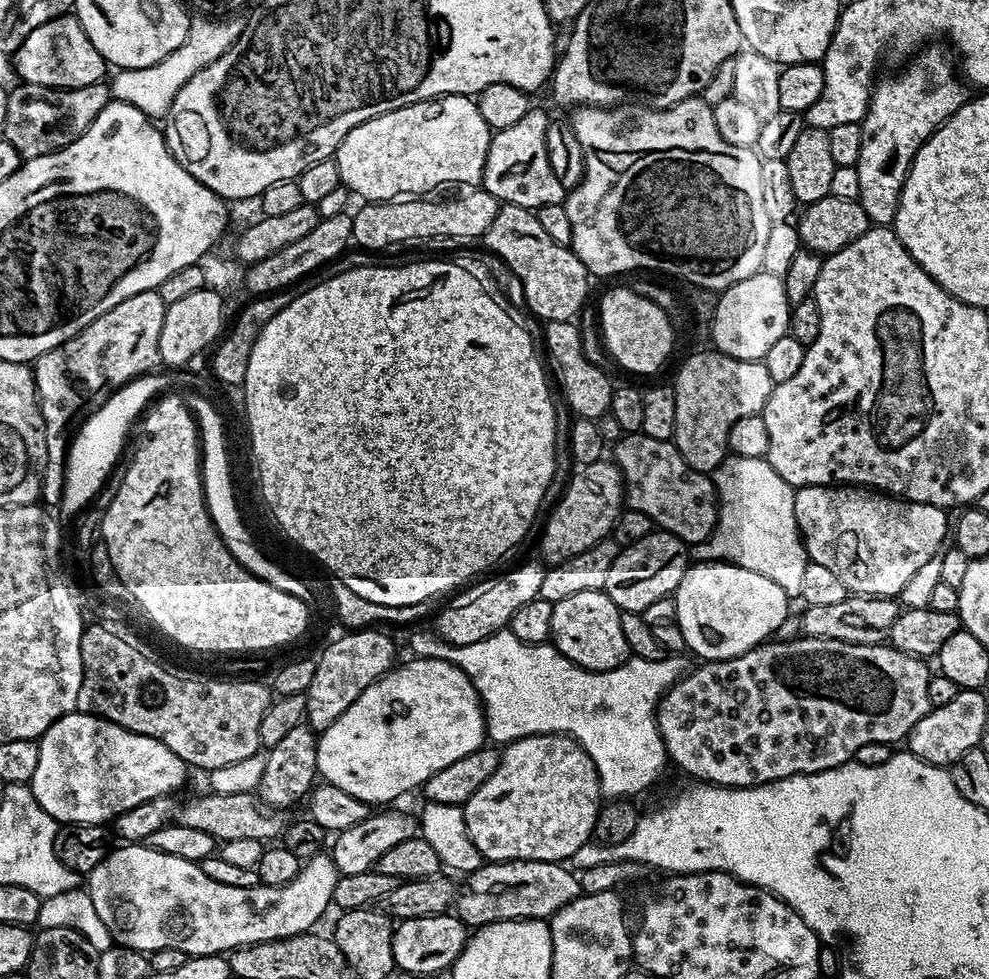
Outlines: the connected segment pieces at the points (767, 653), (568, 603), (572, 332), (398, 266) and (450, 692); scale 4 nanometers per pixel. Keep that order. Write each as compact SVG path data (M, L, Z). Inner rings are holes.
M799 635L795 640L769 639L746 654L738 654L729 660L710 660L697 663L697 668L680 677L656 705L656 722L662 742L665 744L667 759L684 772L697 776L697 781L715 784L726 788L757 788L759 784L769 784L782 778L814 774L822 770L837 768L840 764L849 763L855 757L858 746L866 746L866 742L882 742L895 745L896 740L903 741L908 731L927 714L930 707L926 686L930 669L925 661L918 656L899 652L891 643L882 644L851 644L838 642L821 636Z
M582 590L582 594L573 594L570 598L562 598L562 602L553 604L554 618L552 619L551 643L563 656L570 658L579 668L591 672L614 670L618 665L629 659L630 653L626 646L626 638L622 635L621 610L603 590Z
M549 320L543 325L544 344L548 347L547 363L554 380L556 375L556 380L560 383L563 403L567 404L573 417L596 420L603 412L608 411L614 381L594 361L588 360L584 353L584 340L574 325L572 320Z
M419 260L417 264L396 262L388 267L392 268L383 268L379 262L373 262L364 268L346 270L346 274L332 274L329 275L329 280L324 280L321 284L316 284L313 288L308 288L305 292L301 291L297 294L294 302L290 302L290 306L286 306L286 310L274 314L274 318L270 318L270 322L266 322L262 334L258 334L258 342L254 342L254 350L250 350L250 366L246 366L246 378L242 385L242 391L244 391L244 412L248 415L248 436L252 439L252 456L256 459L256 472L260 475L260 492L264 495L264 500L268 503L268 508L272 511L277 526L298 547L305 548L318 563L325 564L336 575L339 583L350 586L350 590L354 590L354 594L358 594L358 598L366 598L366 602L378 602L378 606L401 608L411 604L426 604L435 601L435 596L440 596L443 592L448 591L451 593L453 590L475 581L477 577L484 574L479 574L479 572L484 572L491 564L498 563L527 534L532 519L537 519L540 503L554 474L556 404L554 399L552 400L551 394L548 393L549 377L546 375L545 365L542 360L542 365L540 365L540 360L536 357L536 348L532 345L527 330L480 285L480 280L474 273L464 269L463 263L454 260Z
M422 656L419 658L408 658L405 664L397 663L392 671L378 678L346 710L333 722L324 732L319 733L316 745L318 746L318 766L317 773L327 783L338 786L338 790L346 790L346 794L354 794L354 798L365 800L370 806L384 806L387 800L396 800L403 792L408 792L411 788L419 789L430 778L430 774L438 774L445 766L450 766L450 762L458 762L458 758L466 758L466 754L474 754L474 750L485 747L486 729L484 727L484 705L480 702L480 695L474 690L468 675L458 666L454 666L448 660L439 660Z

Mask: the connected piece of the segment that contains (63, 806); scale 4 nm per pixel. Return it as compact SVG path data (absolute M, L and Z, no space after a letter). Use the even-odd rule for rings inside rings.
M79 710L58 718L58 722L51 724L39 737L38 743L38 766L34 769L30 787L42 810L61 825L107 825L140 803L150 802L160 796L171 797L183 786L184 779L190 773L189 765L158 738L131 732L105 720L103 716L91 716Z

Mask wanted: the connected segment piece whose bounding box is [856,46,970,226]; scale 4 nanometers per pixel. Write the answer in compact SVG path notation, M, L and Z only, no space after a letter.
M921 47L897 76L892 76L881 84L879 81L872 89L872 97L868 99L868 113L862 121L862 154L858 154L856 169L860 183L860 205L862 210L866 210L869 221L876 226L888 226L895 221L900 191L913 158L922 145L940 129L940 125L945 124L970 99L969 85L958 75L953 57L951 60L942 49L928 47Z

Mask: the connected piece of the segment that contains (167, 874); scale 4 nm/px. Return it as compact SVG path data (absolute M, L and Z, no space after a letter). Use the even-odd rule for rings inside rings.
M124 842L113 847L106 858L86 874L86 891L90 902L94 902L98 918L102 918L106 930L110 930L119 947L133 948L145 954L169 948L182 950L191 958L227 954L247 944L277 940L315 929L320 915L332 904L337 875L331 855L321 854L303 861L300 872L286 886L226 886L214 882L214 878L206 878L199 864L186 858L162 854L144 842Z

